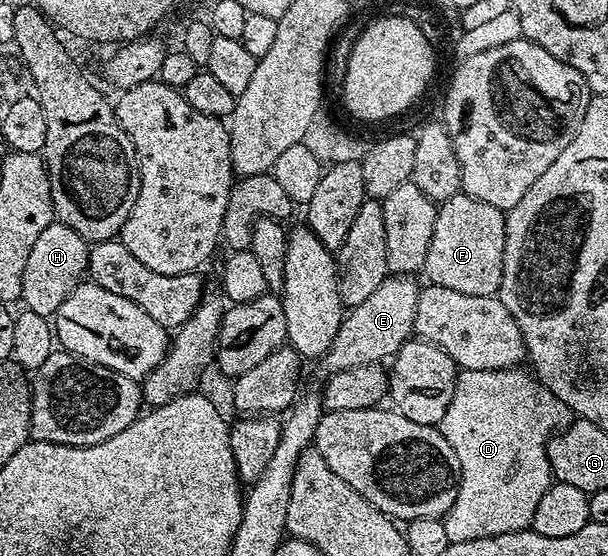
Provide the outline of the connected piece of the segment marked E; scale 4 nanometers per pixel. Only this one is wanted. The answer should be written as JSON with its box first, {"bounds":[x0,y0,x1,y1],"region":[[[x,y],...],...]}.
{"bounds":[321,274,421,373],"region":[[[388,274],[381,282],[381,286],[377,286],[377,290],[373,290],[373,294],[369,294],[369,298],[365,298],[365,302],[361,302],[361,306],[350,309],[344,315],[341,326],[337,330],[337,338],[333,338],[329,350],[321,357],[321,364],[327,367],[328,373],[349,370],[353,366],[362,364],[386,361],[386,356],[387,359],[394,357],[395,353],[399,351],[399,347],[407,340],[412,339],[417,314],[417,298],[421,287],[420,281],[417,282],[414,279],[416,277],[411,274]]]}

